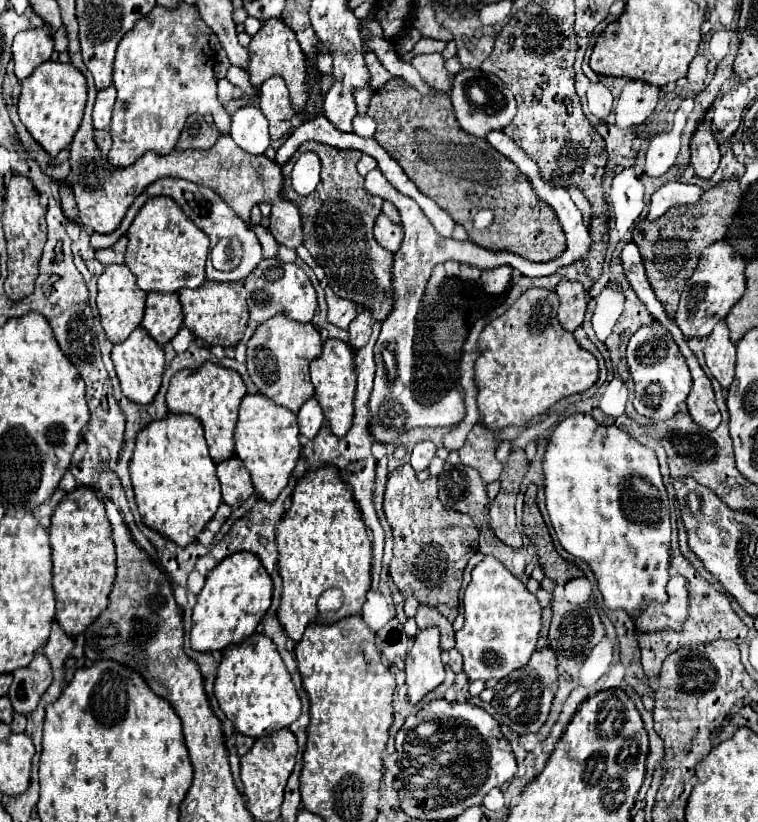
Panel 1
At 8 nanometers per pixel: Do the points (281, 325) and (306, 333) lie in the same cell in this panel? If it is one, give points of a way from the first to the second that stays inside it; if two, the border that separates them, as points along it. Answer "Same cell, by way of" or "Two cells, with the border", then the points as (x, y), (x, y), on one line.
Same cell, by way of (294, 336)

